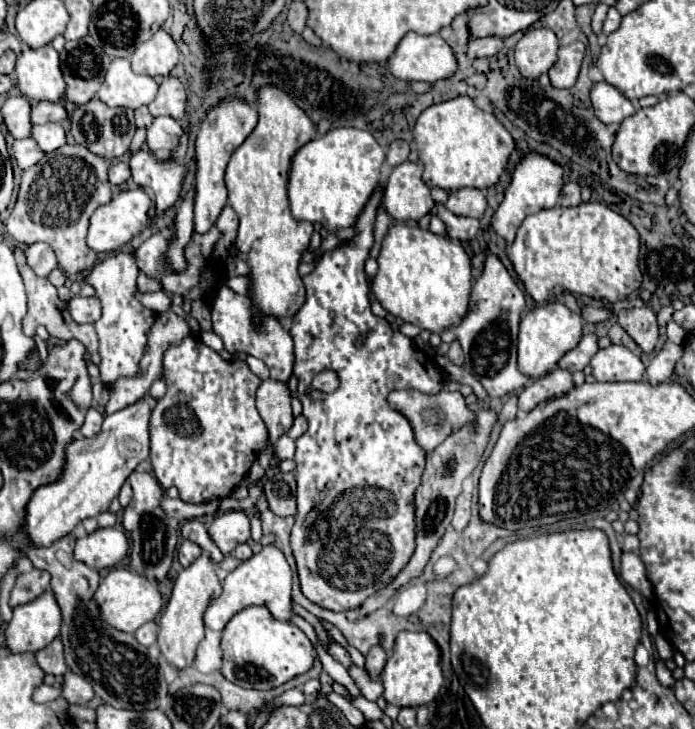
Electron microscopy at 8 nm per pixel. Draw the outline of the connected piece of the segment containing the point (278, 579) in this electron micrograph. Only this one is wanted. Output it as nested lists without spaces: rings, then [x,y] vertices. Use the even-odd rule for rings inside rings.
[[[263,545],[259,553],[255,553],[251,559],[243,561],[239,567],[235,567],[223,581],[223,593],[219,599],[215,599],[207,611],[205,611],[205,625],[215,631],[223,631],[227,621],[249,605],[265,605],[275,619],[291,621],[295,617],[293,601],[291,601],[291,569],[285,561],[285,555],[277,545]]]

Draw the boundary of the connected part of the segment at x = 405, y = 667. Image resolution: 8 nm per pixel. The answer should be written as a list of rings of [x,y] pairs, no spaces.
[[[401,631],[395,639],[393,655],[387,659],[387,665],[381,673],[381,681],[385,687],[383,697],[391,705],[419,707],[419,705],[431,703],[443,685],[443,675],[441,675],[441,665],[439,665],[439,647],[433,641],[433,637],[423,631],[419,633]]]

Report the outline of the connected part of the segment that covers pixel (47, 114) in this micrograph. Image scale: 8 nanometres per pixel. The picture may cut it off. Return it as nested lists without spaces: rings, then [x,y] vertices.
[[[37,101],[33,105],[33,113],[31,113],[31,121],[35,125],[39,125],[39,123],[61,123],[67,117],[69,117],[67,109],[61,103],[51,103],[51,101]]]

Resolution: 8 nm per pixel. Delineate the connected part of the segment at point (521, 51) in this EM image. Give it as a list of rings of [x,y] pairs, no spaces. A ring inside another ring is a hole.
[[[529,29],[515,45],[515,63],[523,77],[537,79],[557,59],[559,41],[551,29]]]

